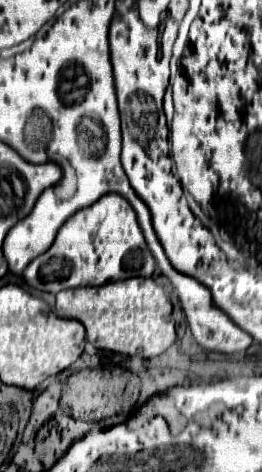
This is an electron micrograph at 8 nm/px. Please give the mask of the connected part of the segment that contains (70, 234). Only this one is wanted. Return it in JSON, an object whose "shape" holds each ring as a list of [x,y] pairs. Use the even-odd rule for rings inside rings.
{"shape":[[[108,193],[94,205],[80,209],[74,217],[70,217],[60,227],[52,247],[36,257],[24,269],[22,277],[38,291],[58,293],[62,289],[100,287],[130,277],[150,277],[154,267],[156,261],[146,247],[140,225],[136,223],[134,209],[120,195]]]}

